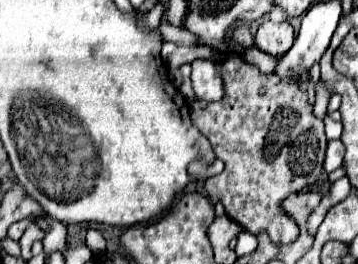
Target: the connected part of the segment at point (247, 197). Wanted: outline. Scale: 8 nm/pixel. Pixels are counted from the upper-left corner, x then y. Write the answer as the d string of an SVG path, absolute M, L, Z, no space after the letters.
M229 53L219 63L225 95L219 101L207 103L207 107L199 107L197 103L191 107L191 121L201 127L215 149L215 155L225 163L225 169L209 177L205 181L205 189L211 199L217 199L225 205L225 213L237 221L249 233L265 231L275 245L293 243L299 235L299 227L291 215L285 215L283 201L285 197L299 193L301 189L313 185L323 171L323 159L327 149L327 137L323 131L323 121L313 115L313 107L307 101L307 91L303 87L295 87L289 81L281 81L275 75L265 75L253 63L247 63L239 53Z

